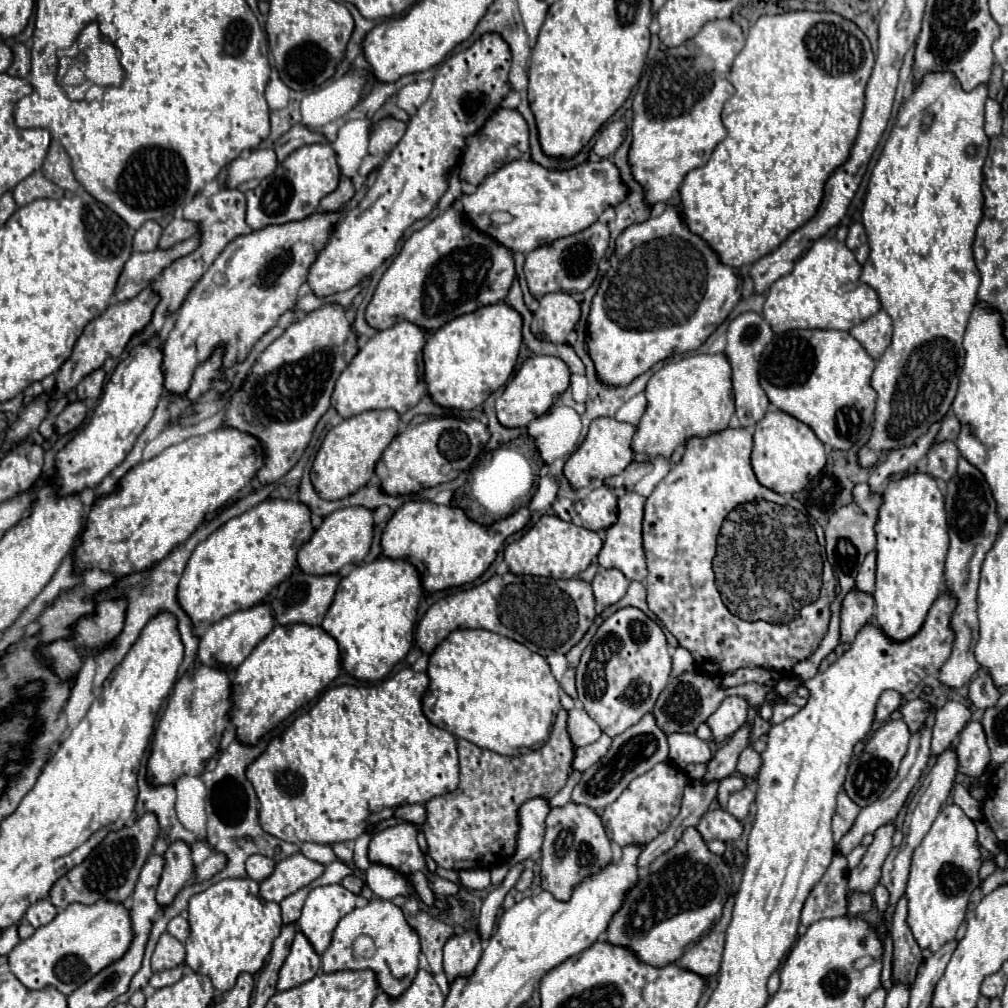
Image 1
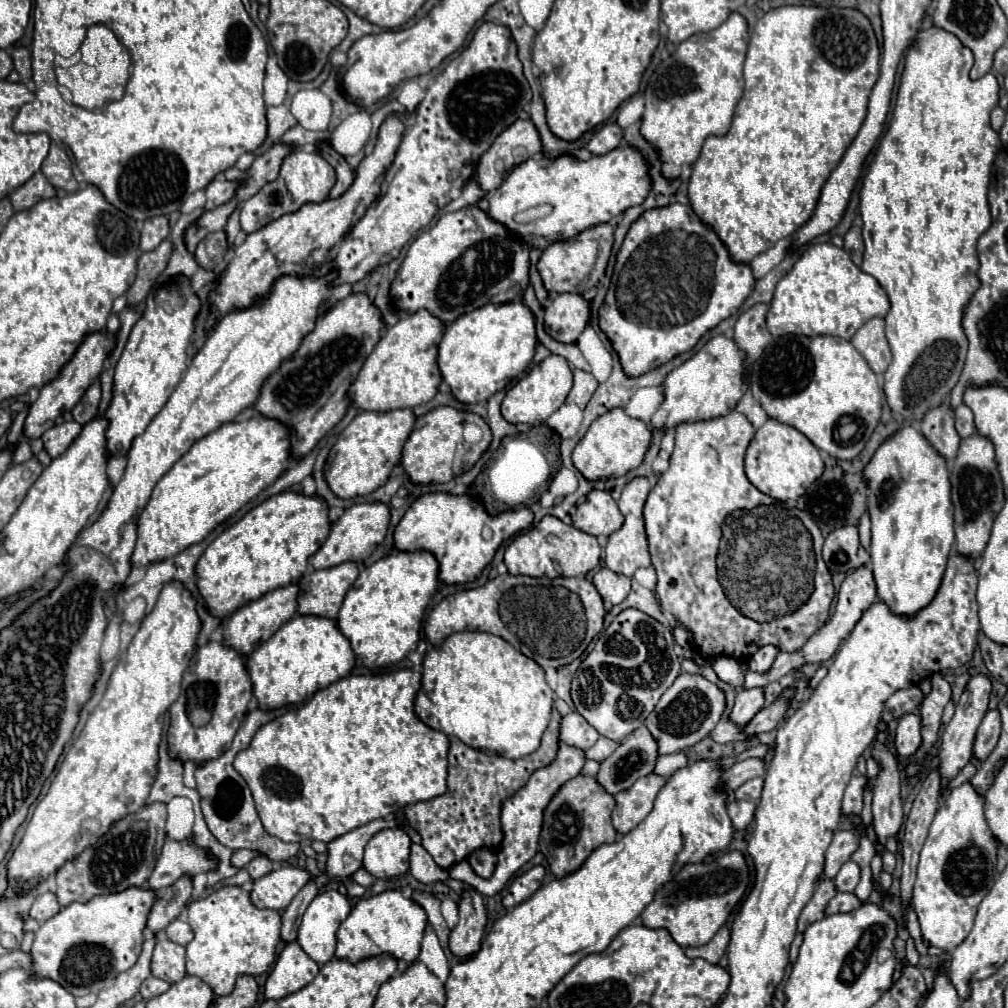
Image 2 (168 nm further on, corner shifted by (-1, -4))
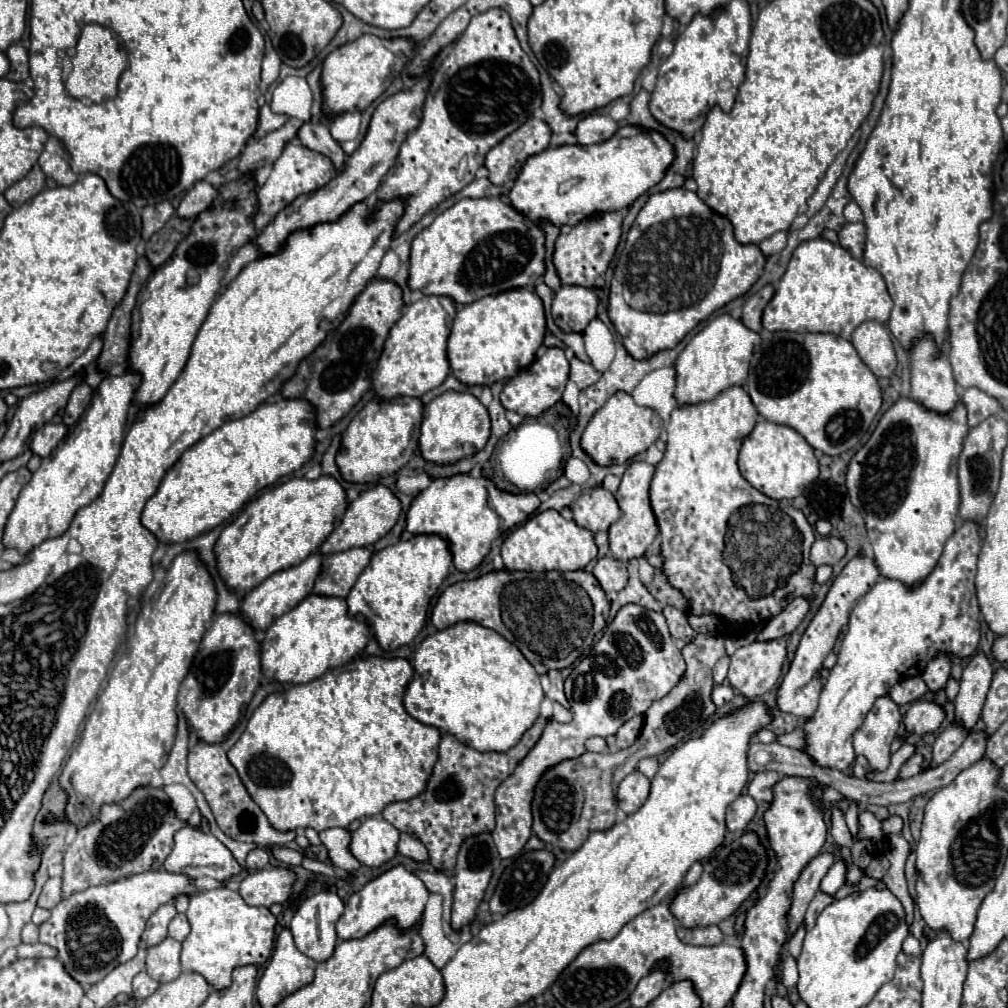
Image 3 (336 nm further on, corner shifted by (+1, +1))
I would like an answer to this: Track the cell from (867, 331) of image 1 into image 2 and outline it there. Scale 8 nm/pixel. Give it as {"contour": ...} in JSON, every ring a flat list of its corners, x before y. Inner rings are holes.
{"contour":[[871,318,869,322,865,322,851,338,851,344,867,360,869,368,875,374,883,374,891,364,891,350,885,338,883,318]]}

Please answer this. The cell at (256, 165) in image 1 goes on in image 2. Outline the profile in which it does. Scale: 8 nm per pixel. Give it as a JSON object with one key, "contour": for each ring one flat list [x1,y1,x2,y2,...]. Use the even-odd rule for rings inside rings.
{"contour":[[213,180,207,184,205,188,205,194,207,194,207,204,205,204,205,210,213,210,225,202,229,202,233,196,235,196,235,190,237,190,239,182,219,182,219,180]]}

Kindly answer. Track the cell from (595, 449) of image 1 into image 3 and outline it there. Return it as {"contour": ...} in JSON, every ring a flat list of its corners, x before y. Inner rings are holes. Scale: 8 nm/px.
{"contour":[[615,393,589,421,581,435,581,449,601,467,607,465,619,465,635,455,647,451,649,445,653,445,661,431,661,417,655,409,639,407,635,405,633,397,629,393]]}

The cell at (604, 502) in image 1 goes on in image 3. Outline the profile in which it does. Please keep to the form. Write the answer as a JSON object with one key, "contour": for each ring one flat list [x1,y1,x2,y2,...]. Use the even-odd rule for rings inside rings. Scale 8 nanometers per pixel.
{"contour":[[605,487,587,489,577,501,571,503,571,511,573,521,593,533,607,531,611,523,621,517,621,509,613,493,609,493]]}

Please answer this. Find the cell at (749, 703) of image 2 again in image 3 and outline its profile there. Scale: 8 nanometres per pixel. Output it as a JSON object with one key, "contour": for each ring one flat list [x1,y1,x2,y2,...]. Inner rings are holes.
{"contour":[[787,637,739,647,731,655,729,683,751,701,771,691,781,675,781,665,787,655,785,647]]}

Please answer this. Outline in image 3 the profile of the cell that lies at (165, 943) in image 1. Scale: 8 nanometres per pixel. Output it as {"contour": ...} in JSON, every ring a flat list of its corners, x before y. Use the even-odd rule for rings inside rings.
{"contour":[[165,937,161,943,147,949,147,973,159,981,169,983,181,975,181,943]]}

